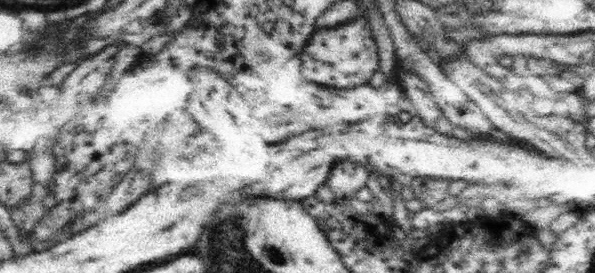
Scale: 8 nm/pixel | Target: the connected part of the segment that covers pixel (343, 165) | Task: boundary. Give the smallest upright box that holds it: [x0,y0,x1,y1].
[325,162,372,199]

